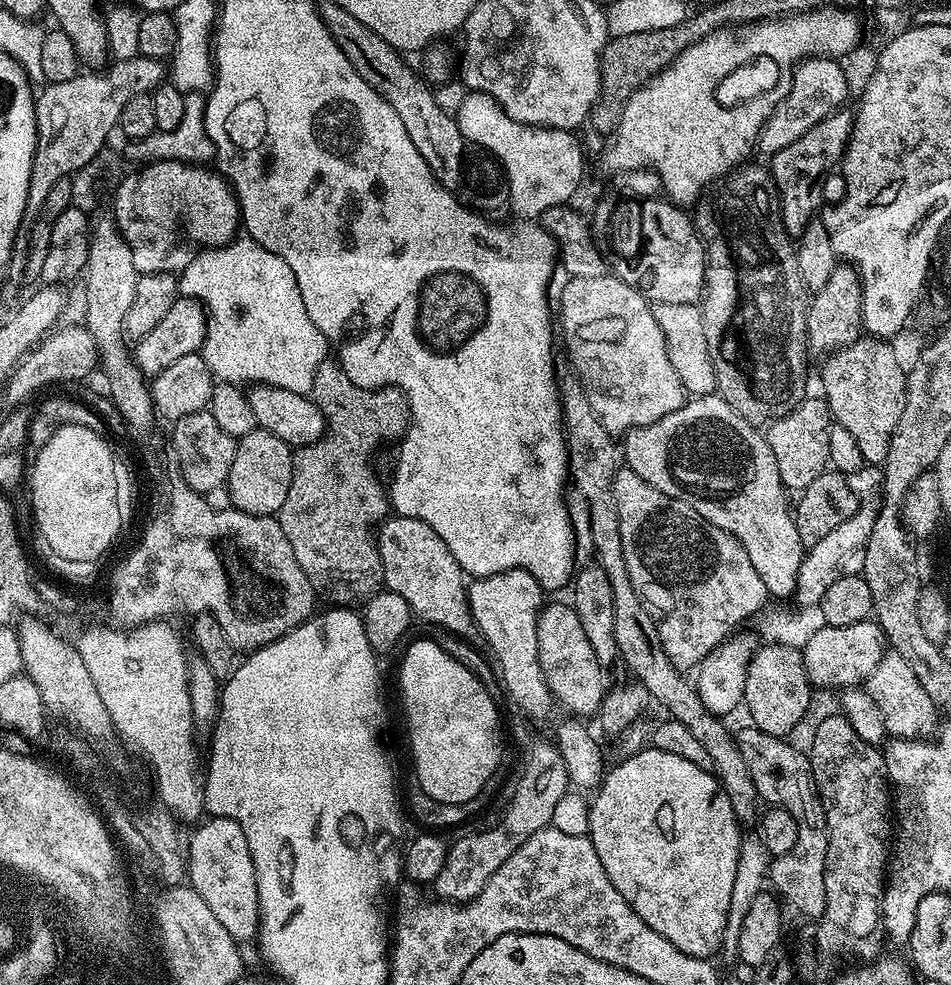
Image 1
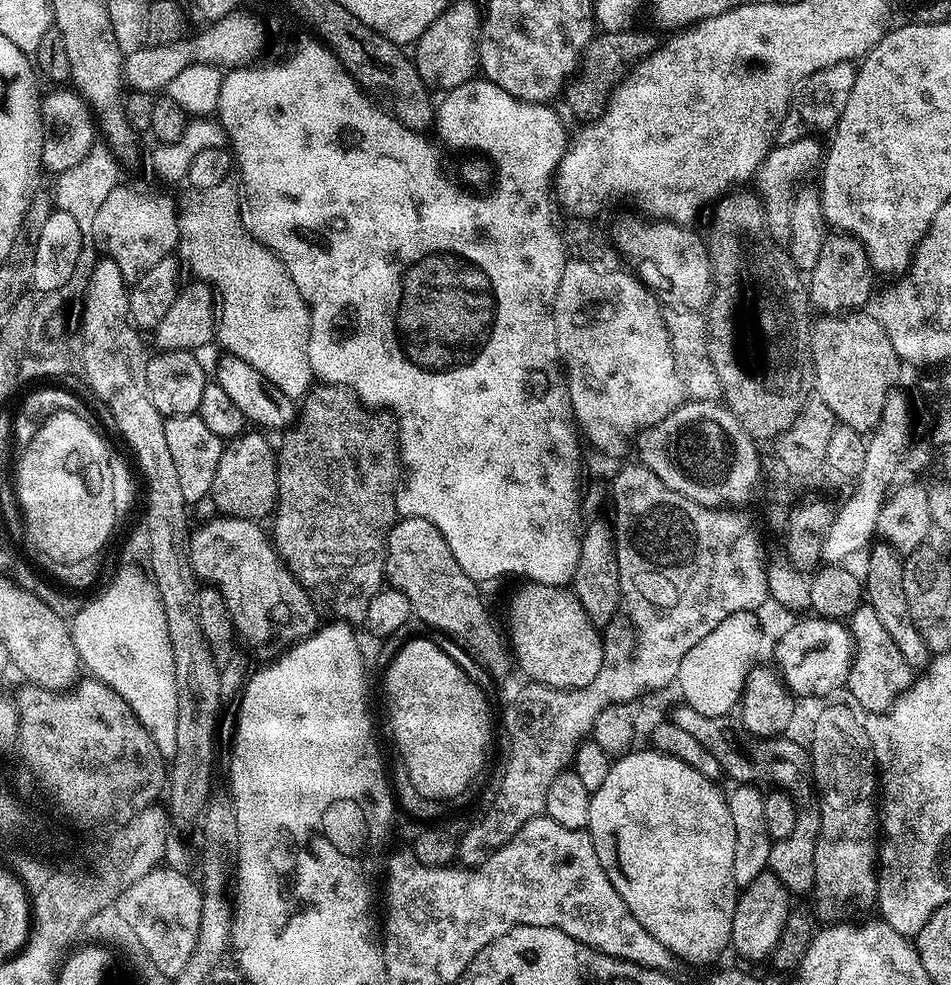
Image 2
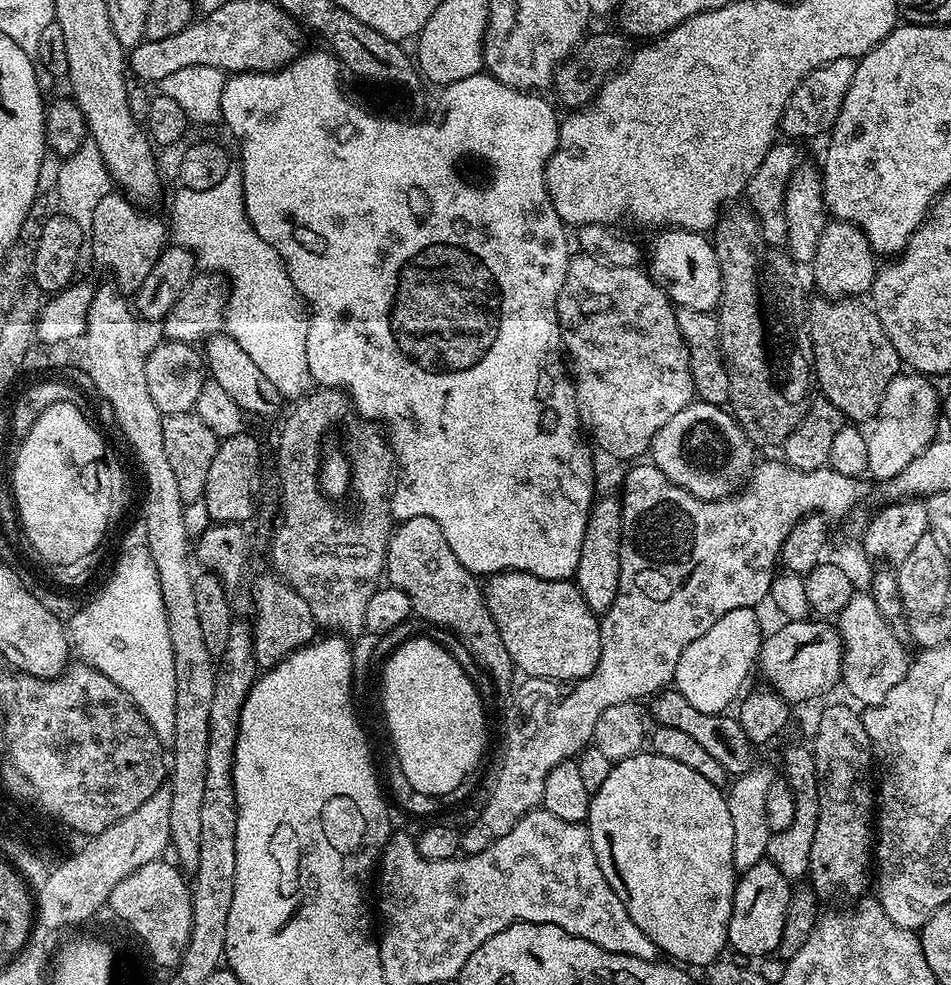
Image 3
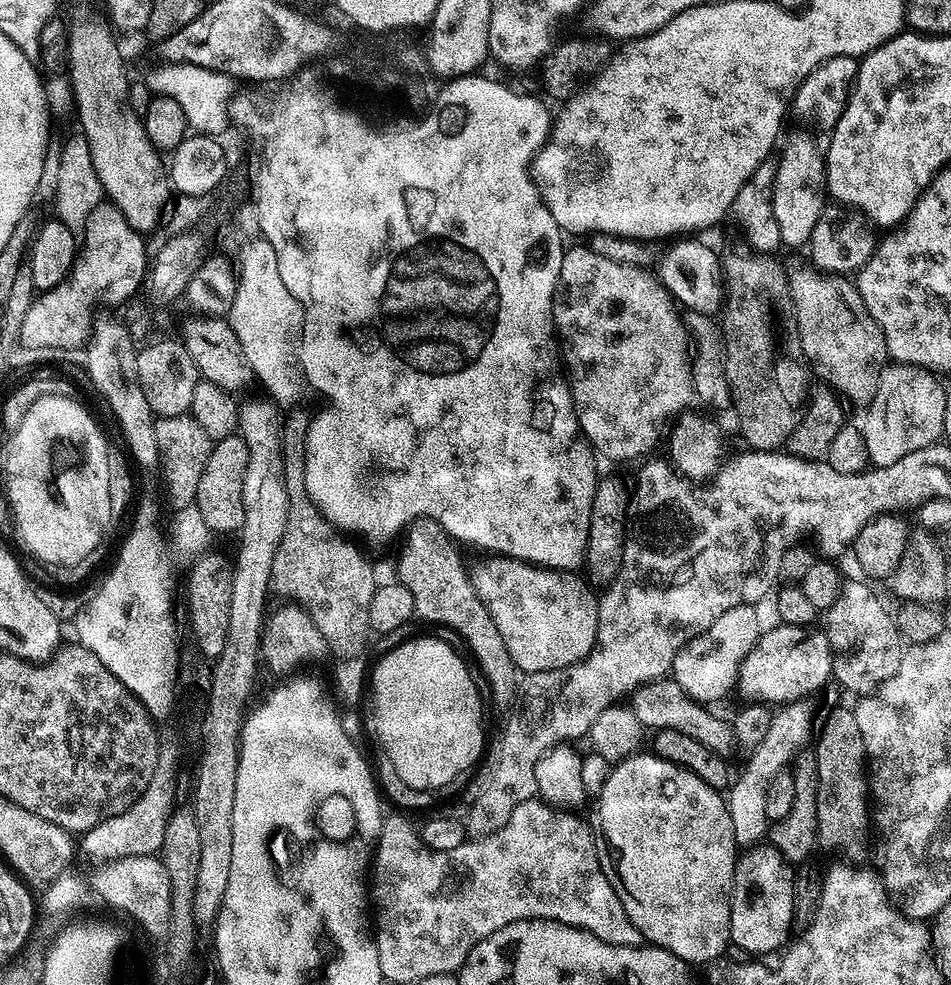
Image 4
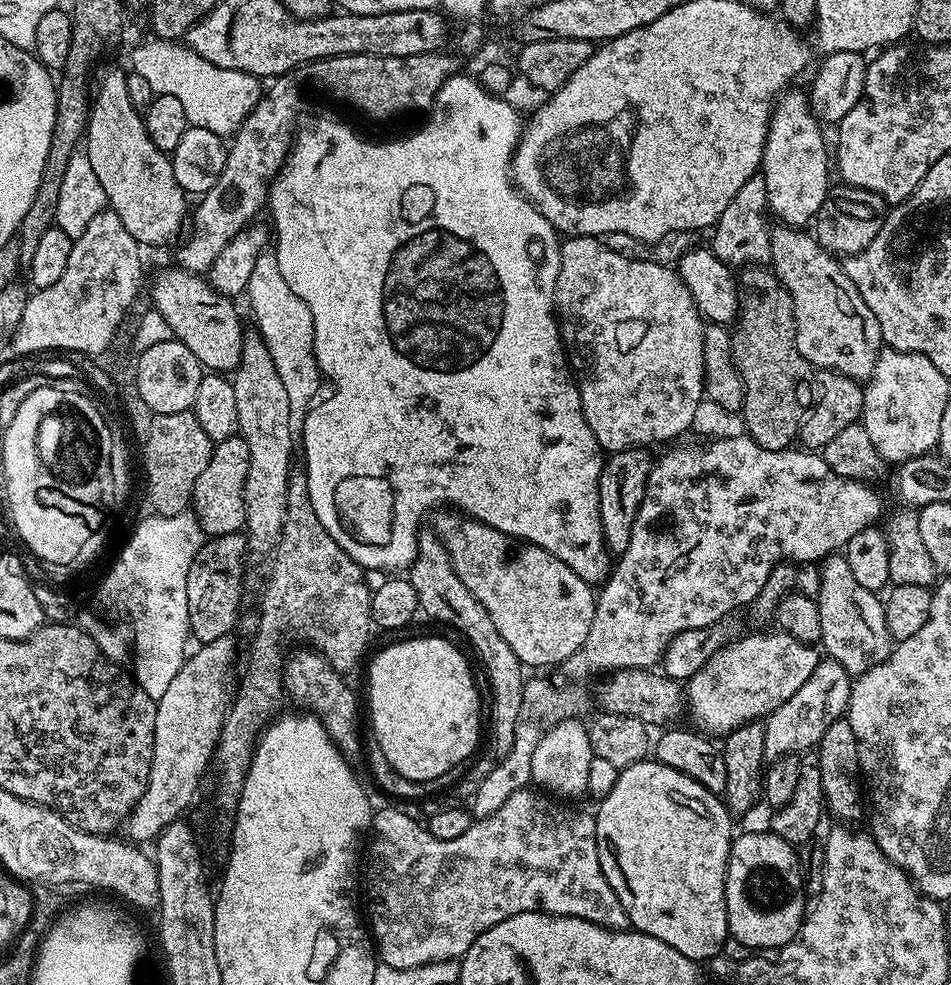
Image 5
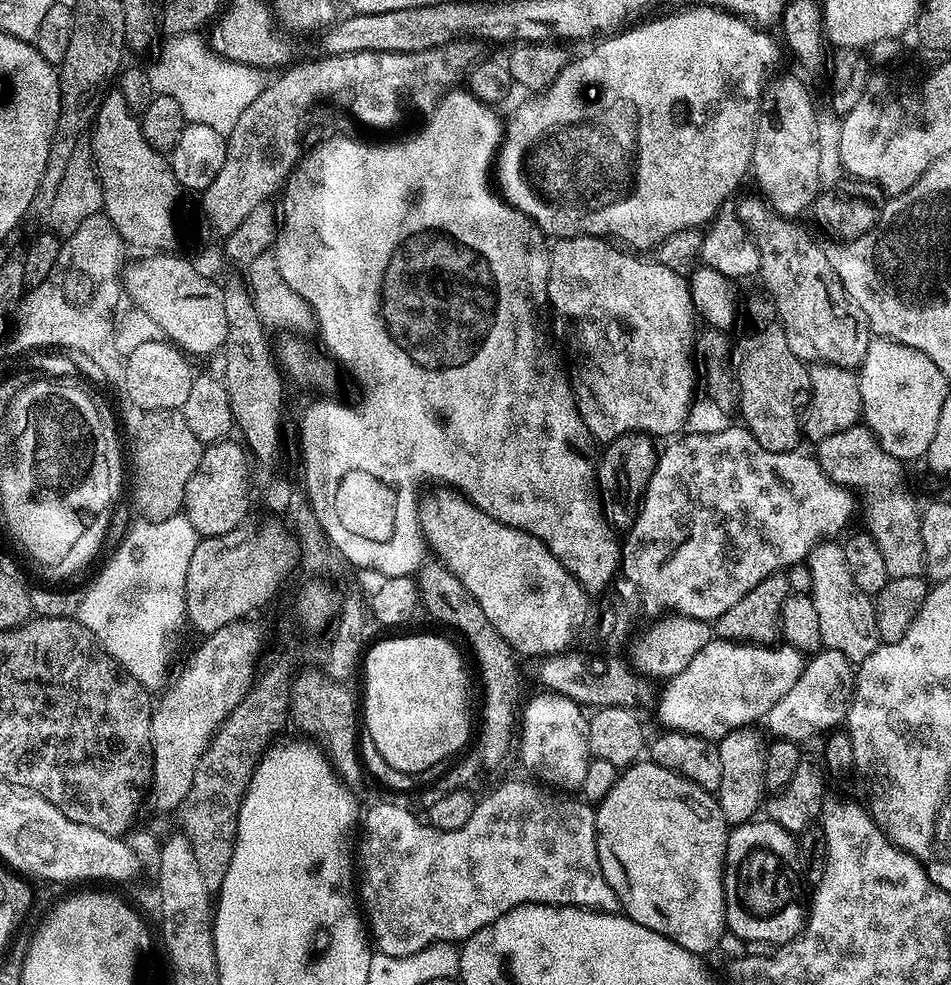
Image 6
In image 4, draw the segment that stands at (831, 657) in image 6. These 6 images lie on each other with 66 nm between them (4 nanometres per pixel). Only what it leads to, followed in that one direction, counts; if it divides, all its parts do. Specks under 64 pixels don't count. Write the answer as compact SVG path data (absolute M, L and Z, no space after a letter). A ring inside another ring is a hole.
M807 699L795 700L793 704L785 704L773 715L770 722L770 730L766 730L766 738L754 749L751 749L748 765L740 777L731 781L726 792L726 803L730 810L730 826L734 826L734 838L737 845L755 846L767 837L770 821L766 818L766 790L770 790L770 782L779 772L785 771L795 761L801 752L809 747L814 736L814 724L812 728L812 708Z

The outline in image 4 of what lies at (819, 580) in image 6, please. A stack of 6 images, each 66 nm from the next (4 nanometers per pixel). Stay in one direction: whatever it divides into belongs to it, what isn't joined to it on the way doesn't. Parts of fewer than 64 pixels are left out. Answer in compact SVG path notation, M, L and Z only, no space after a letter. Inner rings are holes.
M860 580L841 583L836 601L826 609L828 621L822 628L828 633L828 644L834 653L832 674L835 683L840 683L848 692L871 694L898 670L906 644L893 613L888 613L883 602L867 588L869 585Z

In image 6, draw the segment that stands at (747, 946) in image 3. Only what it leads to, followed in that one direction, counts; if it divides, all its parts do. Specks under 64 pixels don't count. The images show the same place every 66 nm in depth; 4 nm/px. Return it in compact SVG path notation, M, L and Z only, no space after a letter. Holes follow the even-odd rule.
M753 818L746 824L735 825L728 833L728 845L726 846L726 854L724 855L724 923L727 931L738 934L743 940L749 942L761 940L764 944L772 944L771 946L789 944L790 941L795 940L804 931L806 923L806 892L804 896L806 880L802 875L802 868L800 872L800 864L802 865L802 857L797 837L793 833L787 832L782 826L778 826L775 822L767 818Z

